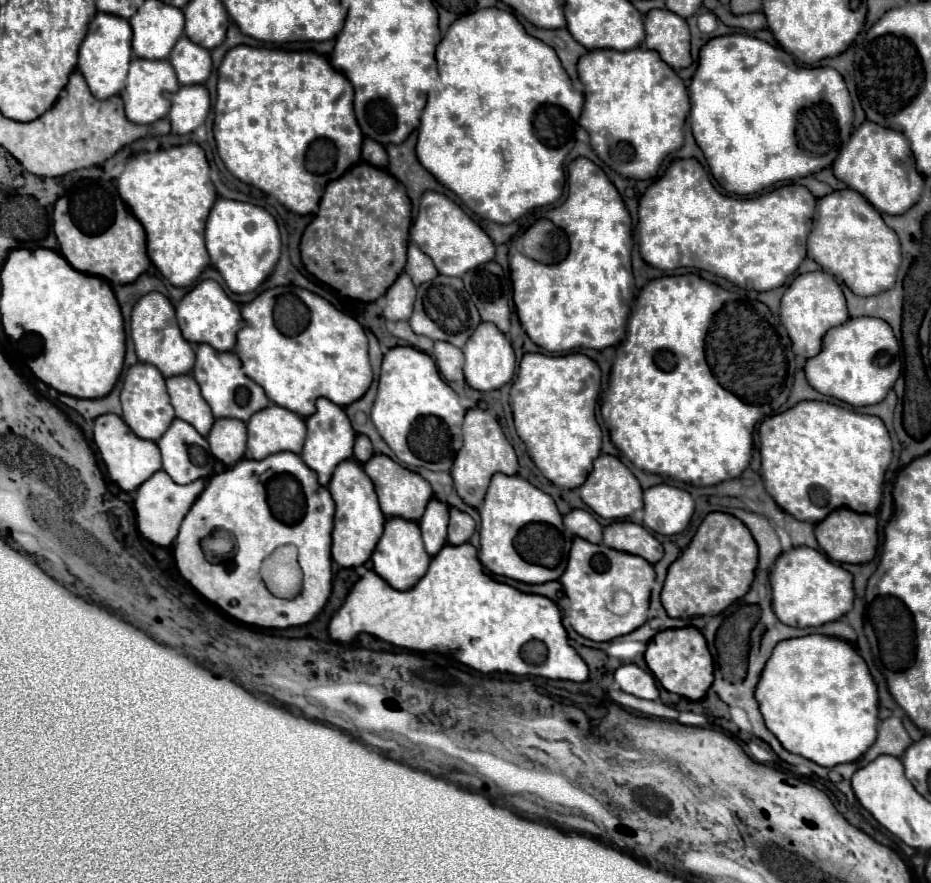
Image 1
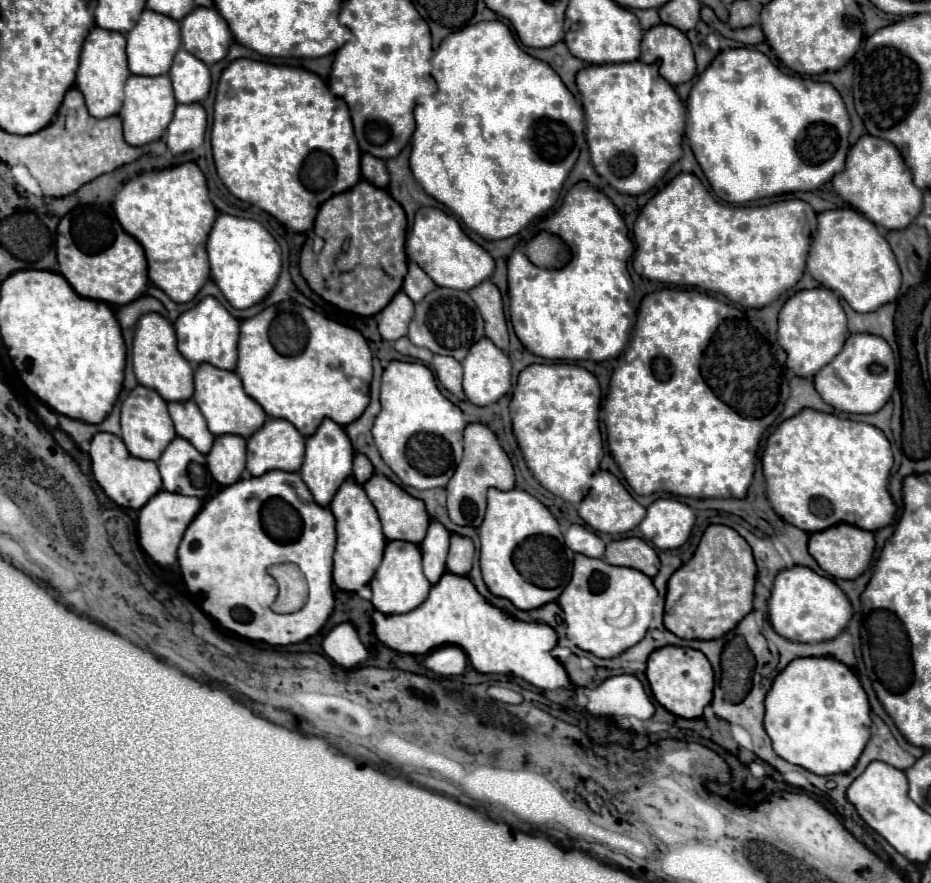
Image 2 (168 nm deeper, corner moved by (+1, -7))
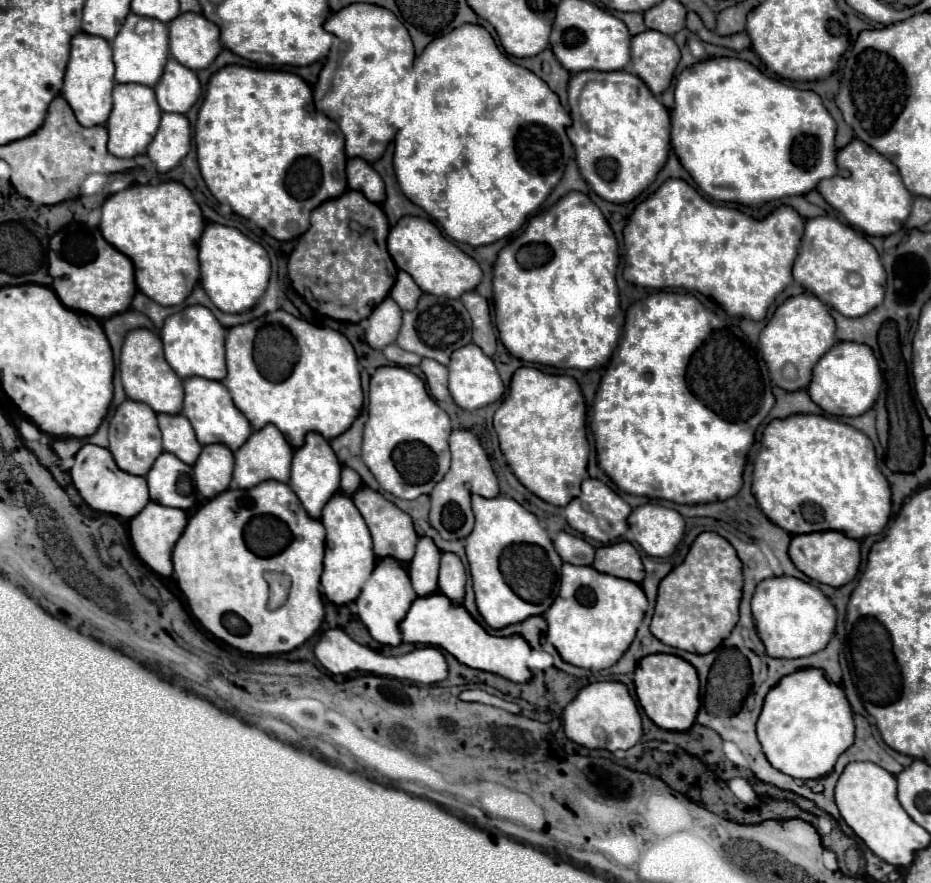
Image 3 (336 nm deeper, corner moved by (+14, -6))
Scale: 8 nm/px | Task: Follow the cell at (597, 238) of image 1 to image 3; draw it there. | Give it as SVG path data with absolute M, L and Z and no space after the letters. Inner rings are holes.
M570 192L562 196L551 208L531 217L528 228L500 250L498 260L494 264L492 284L496 300L496 328L506 350L522 362L544 364L554 368L592 370L598 366L606 366L614 348L618 346L618 338L624 326L624 312L620 310L618 286L614 278L616 266L618 244L614 232L610 230L600 208L594 202L590 202L586 194ZM520 248L530 252L530 264L520 264Z

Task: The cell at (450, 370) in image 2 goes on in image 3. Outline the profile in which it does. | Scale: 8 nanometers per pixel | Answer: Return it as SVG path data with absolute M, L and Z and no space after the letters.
M422 358L420 370L426 376L430 394L436 400L446 400L448 398L448 370L430 358Z

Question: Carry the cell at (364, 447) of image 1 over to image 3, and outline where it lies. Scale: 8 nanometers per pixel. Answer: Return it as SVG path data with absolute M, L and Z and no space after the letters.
M342 468L342 484L340 484L340 488L342 488L342 494L346 494L346 496L352 496L358 488L362 486L362 480L360 480L360 476L352 470L352 468Z

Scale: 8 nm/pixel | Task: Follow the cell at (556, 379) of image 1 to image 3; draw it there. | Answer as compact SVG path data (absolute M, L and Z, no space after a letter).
M530 366L518 368L512 376L508 396L494 414L494 430L510 470L532 494L554 506L566 506L572 498L580 496L580 484L588 478L586 464L590 448L586 440L586 404L574 378L550 376Z

